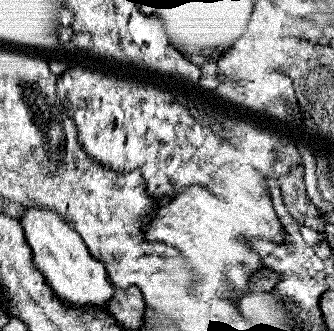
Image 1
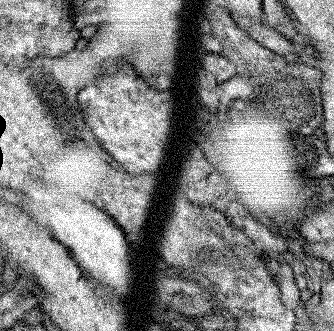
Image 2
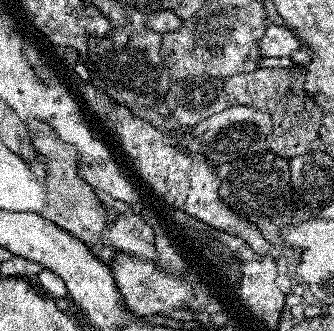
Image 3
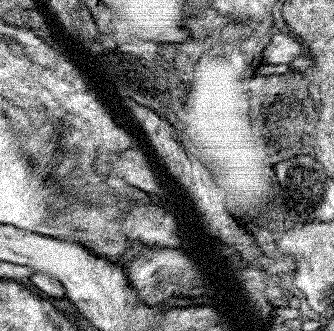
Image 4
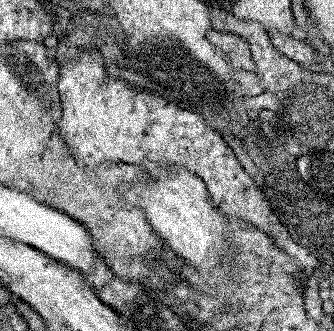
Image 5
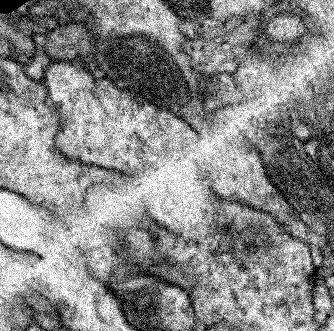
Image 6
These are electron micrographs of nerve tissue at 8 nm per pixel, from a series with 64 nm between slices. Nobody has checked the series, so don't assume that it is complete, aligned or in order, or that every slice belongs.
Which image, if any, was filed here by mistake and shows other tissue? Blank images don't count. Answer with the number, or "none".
none

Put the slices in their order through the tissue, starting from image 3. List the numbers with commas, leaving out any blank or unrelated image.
3, 4, 6, 5, 2, 1

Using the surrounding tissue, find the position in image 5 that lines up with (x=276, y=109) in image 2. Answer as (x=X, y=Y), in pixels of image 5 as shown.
(x=303, y=121)

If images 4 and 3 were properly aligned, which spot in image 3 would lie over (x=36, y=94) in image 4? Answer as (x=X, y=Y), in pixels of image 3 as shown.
(x=7, y=97)

